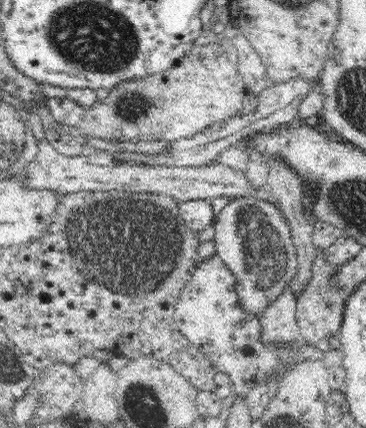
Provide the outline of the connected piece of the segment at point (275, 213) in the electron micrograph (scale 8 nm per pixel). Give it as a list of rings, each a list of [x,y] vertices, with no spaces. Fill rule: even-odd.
[[[240,197],[222,208],[213,227],[216,254],[235,274],[240,305],[260,317],[296,275],[297,250],[287,219],[270,198]]]

